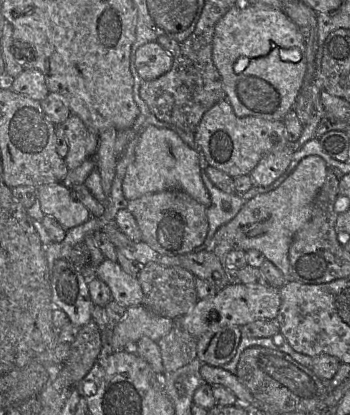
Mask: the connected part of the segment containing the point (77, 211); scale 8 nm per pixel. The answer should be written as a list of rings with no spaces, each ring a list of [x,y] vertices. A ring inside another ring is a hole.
[[[64,183],[45,184],[38,187],[37,202],[44,215],[57,220],[66,230],[81,225],[92,217],[89,210],[74,198],[71,188]]]

